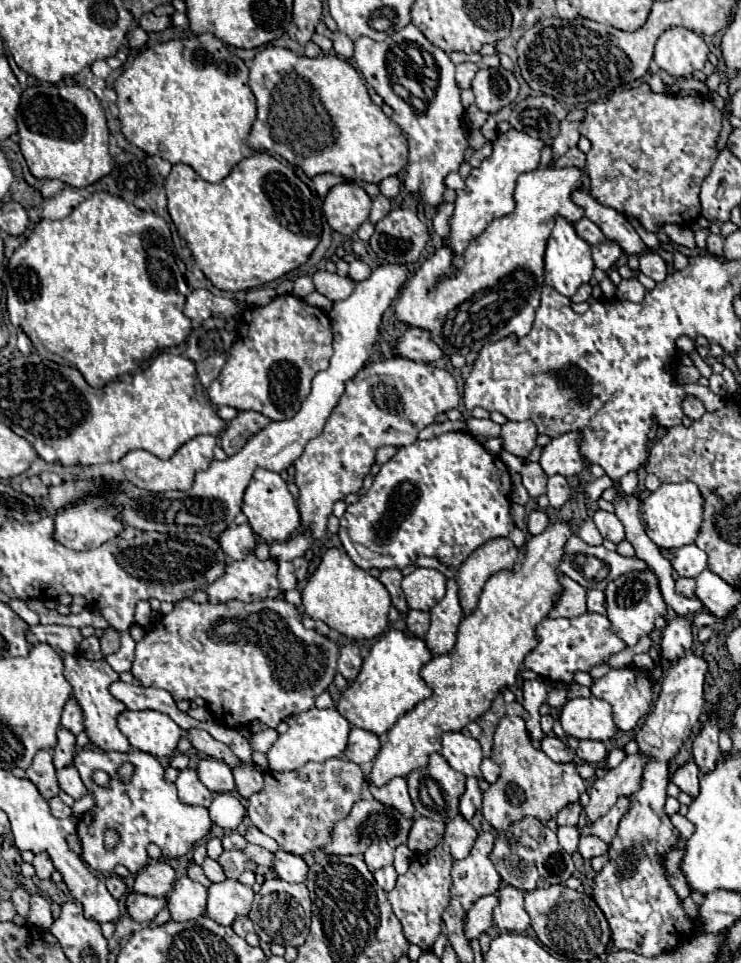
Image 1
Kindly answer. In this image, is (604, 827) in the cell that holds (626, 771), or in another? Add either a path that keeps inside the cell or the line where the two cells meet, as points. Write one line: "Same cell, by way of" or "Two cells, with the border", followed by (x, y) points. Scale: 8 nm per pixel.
Two cells, with the border (587, 826), (593, 825), (594, 821), (597, 821), (609, 812), (620, 797), (629, 797)

